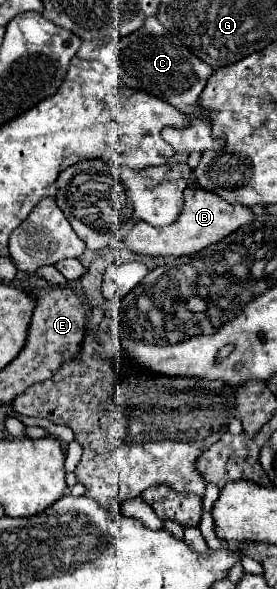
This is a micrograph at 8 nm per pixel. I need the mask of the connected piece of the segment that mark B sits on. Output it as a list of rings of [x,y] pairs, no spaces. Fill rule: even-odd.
[[[188,187],[184,193],[184,207],[182,213],[178,217],[178,223],[166,227],[166,229],[154,229],[152,225],[140,223],[136,225],[124,239],[124,247],[134,251],[134,253],[144,253],[144,255],[172,255],[172,257],[180,257],[180,255],[190,255],[196,253],[220,239],[224,239],[226,235],[230,235],[232,231],[236,231],[240,225],[250,221],[250,209],[244,205],[230,205],[228,201],[222,201],[218,195],[208,193],[204,189],[192,189]]]

